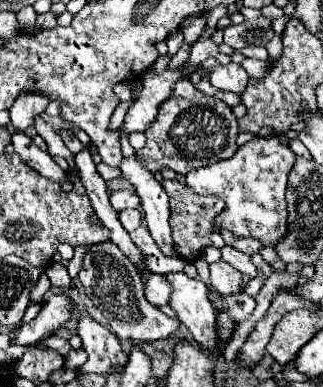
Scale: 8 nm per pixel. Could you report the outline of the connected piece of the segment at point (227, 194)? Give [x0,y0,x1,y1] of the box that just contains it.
[186,137,296,245]

